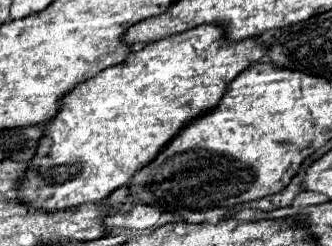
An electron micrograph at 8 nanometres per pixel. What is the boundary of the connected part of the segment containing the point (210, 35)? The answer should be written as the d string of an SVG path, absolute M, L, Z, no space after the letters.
M203 24L131 52L123 64L99 72L63 98L57 116L47 122L47 136L41 138L37 156L31 160L21 190L23 200L43 210L65 210L107 198L113 190L125 186L137 170L153 162L171 138L175 138L193 118L213 110L223 98L229 82L241 74L241 70L265 58L267 52L269 46L259 40L259 36L229 42L219 24Z

